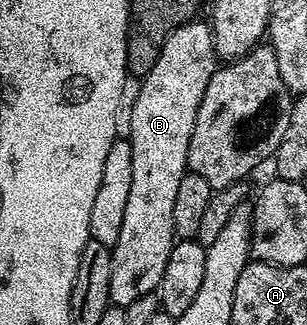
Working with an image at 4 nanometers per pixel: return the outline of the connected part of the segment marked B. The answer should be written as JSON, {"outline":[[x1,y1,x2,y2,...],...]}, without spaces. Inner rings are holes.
{"outline":[[200,21,187,22,166,39,154,68,150,68,150,72,142,79,134,103,130,123,134,181,130,184,130,197,126,203,126,216,122,220,118,244,111,247,110,296,111,305,114,306,129,306,142,296,157,293,162,272,166,272,166,260,174,245,174,199,178,196,178,184,182,184,182,176,188,170,188,149,190,136,194,132,194,120,198,116,202,96,210,84,210,76,218,69,212,27,207,21]]}

